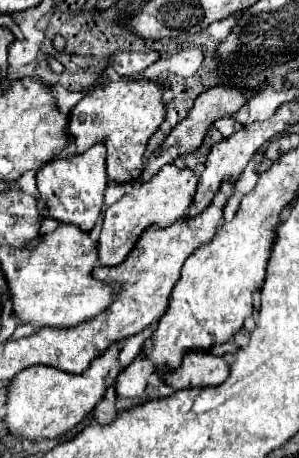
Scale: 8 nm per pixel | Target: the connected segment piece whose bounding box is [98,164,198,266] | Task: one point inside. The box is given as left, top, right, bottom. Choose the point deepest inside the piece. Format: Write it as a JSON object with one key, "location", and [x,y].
{"location":[166,197]}

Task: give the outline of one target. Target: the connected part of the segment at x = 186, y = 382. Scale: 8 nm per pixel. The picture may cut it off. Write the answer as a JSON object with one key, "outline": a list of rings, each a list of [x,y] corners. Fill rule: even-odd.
{"outline":[[[188,352],[178,370],[164,374],[164,382],[174,390],[194,386],[222,384],[230,374],[230,364],[222,356],[210,352]]]}

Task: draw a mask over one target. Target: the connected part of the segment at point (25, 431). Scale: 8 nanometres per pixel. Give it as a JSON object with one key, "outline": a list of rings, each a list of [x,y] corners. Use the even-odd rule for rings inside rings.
{"outline":[[[112,344],[102,358],[96,358],[92,366],[82,374],[68,374],[51,366],[30,366],[14,376],[8,388],[8,414],[4,416],[10,432],[22,438],[56,438],[76,424],[80,424],[94,406],[112,390],[116,390],[118,374],[122,372],[118,360],[118,344]]]}

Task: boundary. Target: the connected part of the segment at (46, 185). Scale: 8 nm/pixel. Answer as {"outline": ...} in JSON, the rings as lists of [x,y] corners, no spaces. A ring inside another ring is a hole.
{"outline":[[[94,144],[82,154],[72,154],[68,158],[58,158],[48,164],[44,164],[36,172],[38,192],[40,198],[48,204],[48,214],[56,218],[58,222],[70,222],[80,226],[82,230],[92,230],[96,224],[96,218],[102,210],[104,202],[104,190],[106,190],[106,146]]]}

